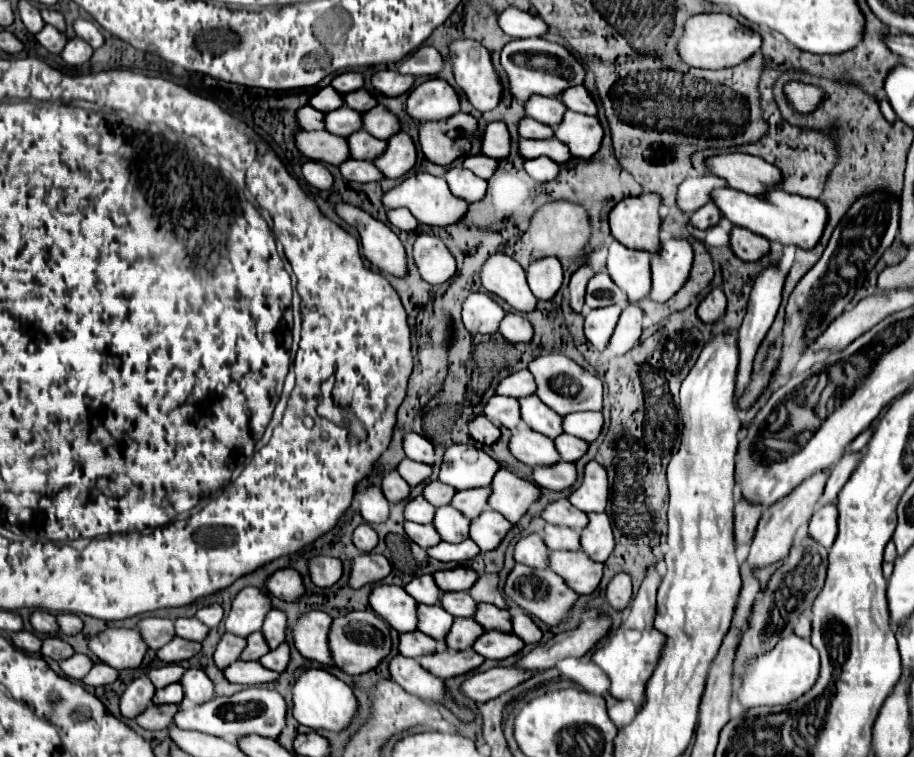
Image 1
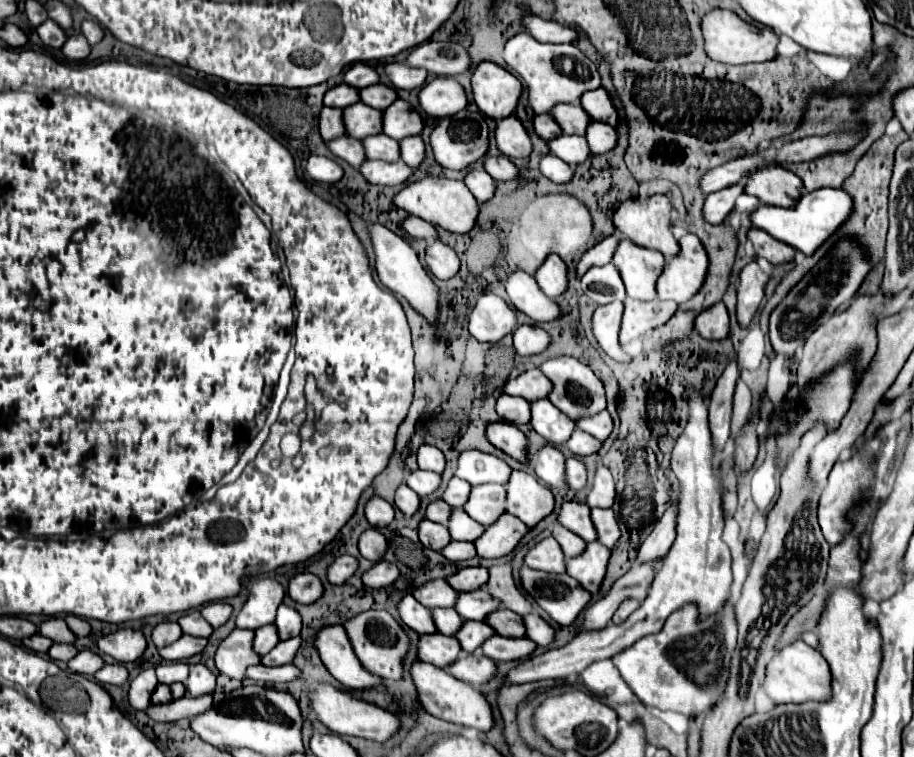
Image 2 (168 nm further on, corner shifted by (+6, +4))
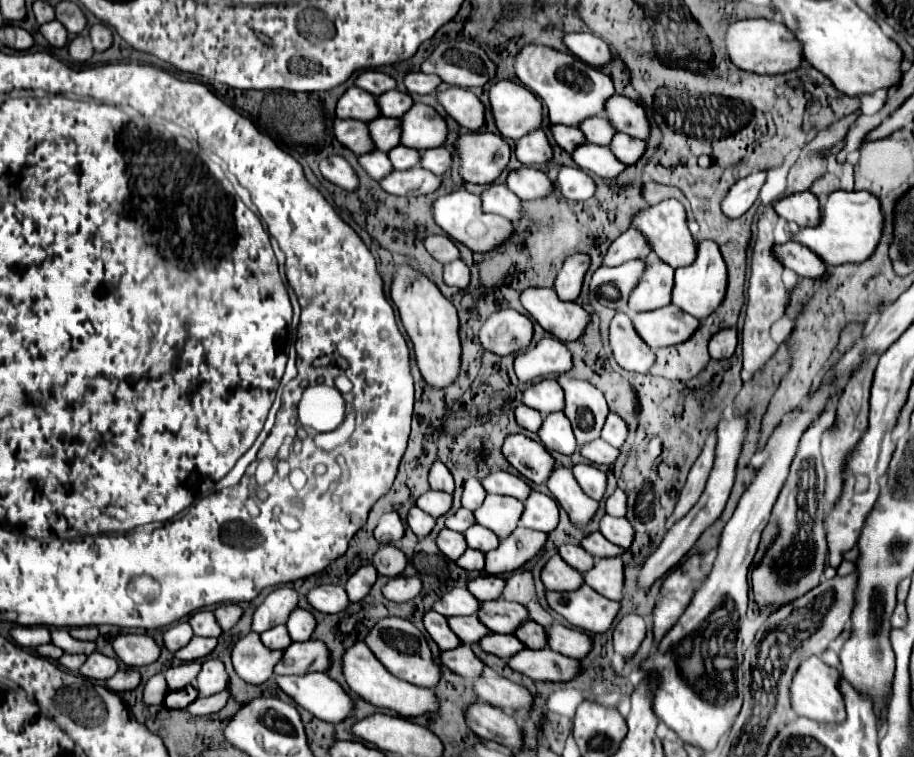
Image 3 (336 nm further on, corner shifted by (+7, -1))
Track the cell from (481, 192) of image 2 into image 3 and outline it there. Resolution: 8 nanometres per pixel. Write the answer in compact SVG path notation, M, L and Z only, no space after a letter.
M491 183L481 193L481 201L483 201L485 213L497 213L509 221L519 219L521 199L517 199L515 193L509 193L509 189L501 183Z

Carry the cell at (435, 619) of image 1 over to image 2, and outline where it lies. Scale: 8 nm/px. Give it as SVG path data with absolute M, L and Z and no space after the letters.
M434 608L432 616L434 616L434 624L438 632L446 636L454 636L464 624L462 616L454 608Z

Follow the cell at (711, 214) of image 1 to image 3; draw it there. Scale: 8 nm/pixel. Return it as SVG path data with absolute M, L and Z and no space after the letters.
M759 171L749 177L739 179L729 189L727 197L721 201L721 211L725 211L727 217L741 217L755 203L763 183L765 183L765 171Z

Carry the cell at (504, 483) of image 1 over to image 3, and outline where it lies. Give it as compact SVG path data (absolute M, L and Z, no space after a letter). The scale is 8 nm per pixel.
M531 491L523 505L525 505L525 509L523 509L523 515L521 515L521 521L519 521L521 527L537 529L537 531L543 531L543 533L549 533L557 527L559 507L557 507L555 499L543 495L539 491Z

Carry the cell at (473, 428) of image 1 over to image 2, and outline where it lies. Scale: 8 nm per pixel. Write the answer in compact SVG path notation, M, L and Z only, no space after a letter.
M496 422L496 424L490 424L490 428L486 430L486 436L504 454L512 456L522 464L528 464L528 438L522 430L518 430L518 426L508 422Z

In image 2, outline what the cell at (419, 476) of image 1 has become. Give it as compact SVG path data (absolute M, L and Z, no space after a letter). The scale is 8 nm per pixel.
M416 470L416 472L410 474L410 478L406 480L406 484L408 484L420 498L424 498L424 496L430 496L432 492L438 490L440 480L442 480L442 478L440 478L438 474L434 474L434 472Z

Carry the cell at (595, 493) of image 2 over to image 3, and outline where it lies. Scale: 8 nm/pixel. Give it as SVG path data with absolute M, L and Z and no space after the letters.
M617 487L617 489L613 491L613 495L607 497L605 509L607 509L607 513L613 515L613 517L623 517L623 515L625 515L625 503L627 503L627 497L625 497L625 493Z

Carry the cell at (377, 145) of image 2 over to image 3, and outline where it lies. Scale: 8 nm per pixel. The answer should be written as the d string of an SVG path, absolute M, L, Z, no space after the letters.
M397 145L389 151L389 161L393 165L393 169L411 169L419 163L419 151L417 149L409 149L409 147L403 147L403 145Z

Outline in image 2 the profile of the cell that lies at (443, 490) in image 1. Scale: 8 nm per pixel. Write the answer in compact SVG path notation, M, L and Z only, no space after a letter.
M454 476L454 478L450 480L450 484L448 484L448 488L444 490L442 500L448 502L450 506L454 506L454 508L460 508L460 506L466 504L466 500L468 500L468 496L470 496L470 490L472 490L472 486L470 486L466 480Z

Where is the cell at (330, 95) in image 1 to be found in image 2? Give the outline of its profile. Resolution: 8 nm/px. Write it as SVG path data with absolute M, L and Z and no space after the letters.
M340 84L332 90L326 92L324 96L324 106L334 106L334 108L346 108L352 106L356 102L360 102L360 90L358 88L350 88L350 84Z

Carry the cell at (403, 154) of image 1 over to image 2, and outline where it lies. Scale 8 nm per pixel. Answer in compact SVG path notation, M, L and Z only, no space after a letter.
M410 136L406 140L400 142L400 154L402 154L402 160L410 166L410 168L418 168L424 160L424 152L426 152L426 146L424 146L424 140L420 136Z

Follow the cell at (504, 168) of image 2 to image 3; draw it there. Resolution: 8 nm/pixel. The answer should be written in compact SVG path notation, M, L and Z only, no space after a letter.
M521 167L519 171L511 171L505 179L505 185L523 201L547 197L551 193L551 181L539 169Z

